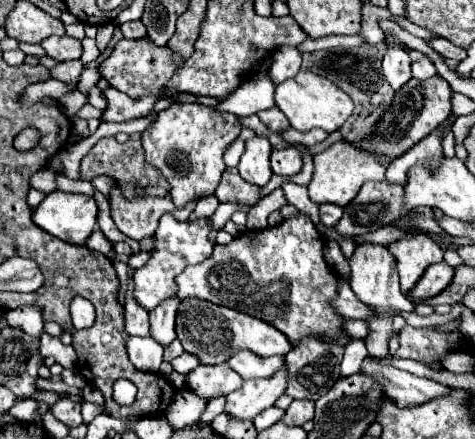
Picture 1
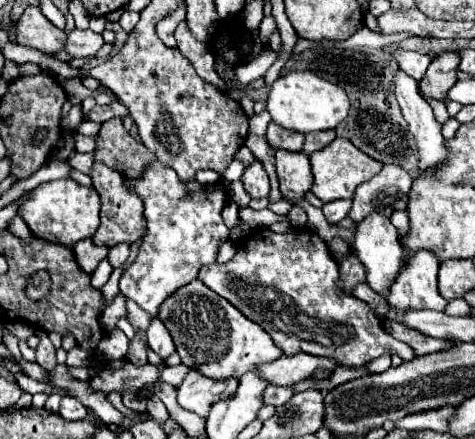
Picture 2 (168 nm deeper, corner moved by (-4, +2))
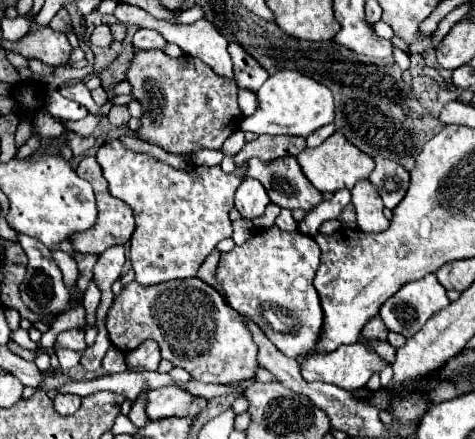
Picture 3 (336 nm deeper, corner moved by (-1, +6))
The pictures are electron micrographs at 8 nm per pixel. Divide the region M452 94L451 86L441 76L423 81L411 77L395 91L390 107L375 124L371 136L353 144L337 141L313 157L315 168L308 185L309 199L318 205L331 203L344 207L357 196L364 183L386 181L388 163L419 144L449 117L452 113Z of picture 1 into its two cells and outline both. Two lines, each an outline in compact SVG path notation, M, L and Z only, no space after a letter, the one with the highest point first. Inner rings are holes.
M436 75L423 81L411 77L406 84L395 91L390 107L386 108L386 112L375 124L371 136L361 141L354 141L353 145L388 162L403 156L407 150L419 144L449 117L452 113L452 94L451 86L441 76Z
M344 140L335 142L324 152L314 156L313 162L315 168L308 185L309 199L314 204L331 203L341 207L347 206L357 196L364 183L386 181L385 173L389 163L386 159L359 150Z

